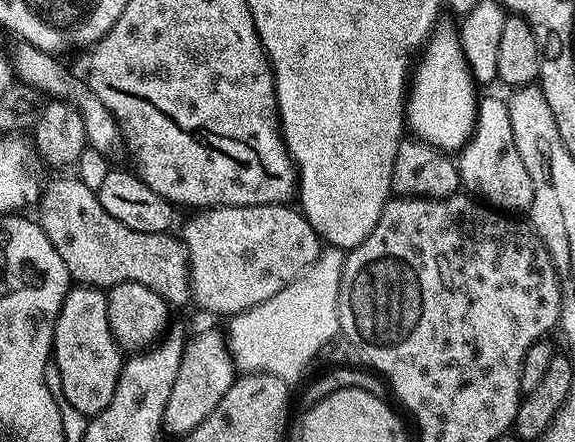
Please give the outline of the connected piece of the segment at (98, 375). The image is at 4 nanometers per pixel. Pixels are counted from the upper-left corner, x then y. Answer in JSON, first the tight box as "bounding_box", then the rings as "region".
{"bounding_box":[52,286,122,417],"region":[[[74,286],[67,293],[53,330],[52,362],[57,367],[59,390],[67,396],[67,401],[79,409],[86,417],[101,412],[115,395],[115,385],[119,381],[122,350],[113,340],[107,321],[107,309],[104,290]]]}

